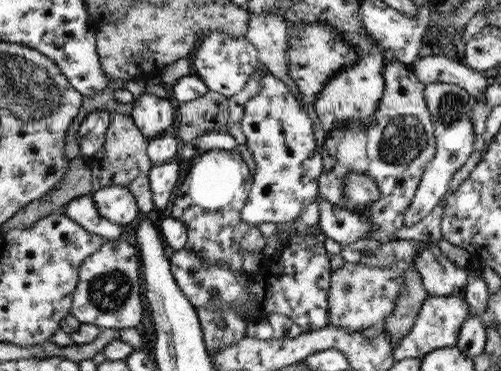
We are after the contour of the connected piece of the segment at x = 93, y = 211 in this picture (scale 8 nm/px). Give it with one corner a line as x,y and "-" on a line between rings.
90,195
76,197
65,206
63,212
68,218
79,223
87,233
103,237
106,241
117,241
124,232
124,227
107,221
98,214
96,207
90,202

